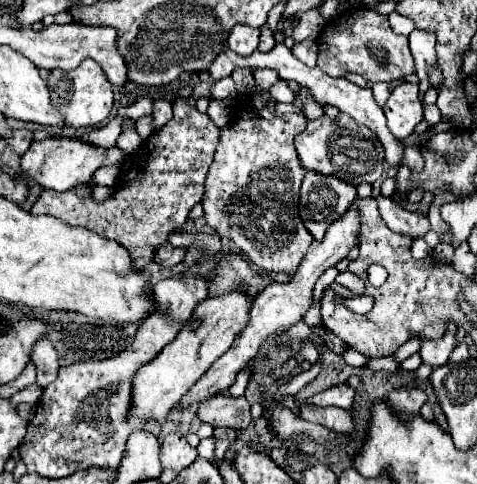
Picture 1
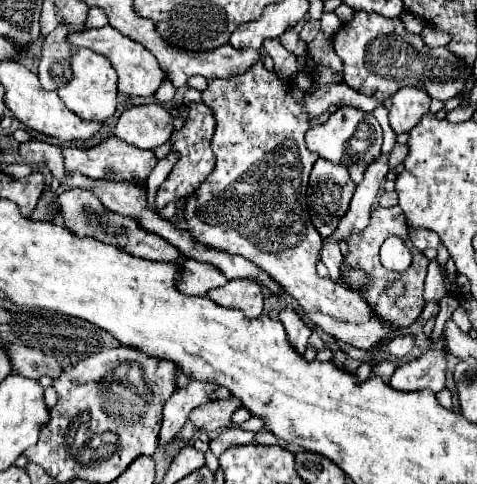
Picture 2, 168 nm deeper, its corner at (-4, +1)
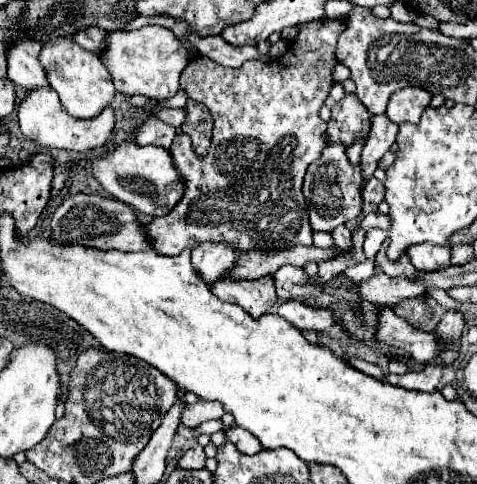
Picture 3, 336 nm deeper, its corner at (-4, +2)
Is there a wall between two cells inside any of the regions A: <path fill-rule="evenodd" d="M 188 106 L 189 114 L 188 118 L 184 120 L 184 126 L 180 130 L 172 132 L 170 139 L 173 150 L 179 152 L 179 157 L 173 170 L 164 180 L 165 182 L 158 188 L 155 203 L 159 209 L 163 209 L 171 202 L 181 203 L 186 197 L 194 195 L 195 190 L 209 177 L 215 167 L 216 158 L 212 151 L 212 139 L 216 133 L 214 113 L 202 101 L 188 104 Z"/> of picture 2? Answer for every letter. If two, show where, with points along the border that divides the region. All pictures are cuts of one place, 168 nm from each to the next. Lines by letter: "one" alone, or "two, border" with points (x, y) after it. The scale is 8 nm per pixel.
A: one

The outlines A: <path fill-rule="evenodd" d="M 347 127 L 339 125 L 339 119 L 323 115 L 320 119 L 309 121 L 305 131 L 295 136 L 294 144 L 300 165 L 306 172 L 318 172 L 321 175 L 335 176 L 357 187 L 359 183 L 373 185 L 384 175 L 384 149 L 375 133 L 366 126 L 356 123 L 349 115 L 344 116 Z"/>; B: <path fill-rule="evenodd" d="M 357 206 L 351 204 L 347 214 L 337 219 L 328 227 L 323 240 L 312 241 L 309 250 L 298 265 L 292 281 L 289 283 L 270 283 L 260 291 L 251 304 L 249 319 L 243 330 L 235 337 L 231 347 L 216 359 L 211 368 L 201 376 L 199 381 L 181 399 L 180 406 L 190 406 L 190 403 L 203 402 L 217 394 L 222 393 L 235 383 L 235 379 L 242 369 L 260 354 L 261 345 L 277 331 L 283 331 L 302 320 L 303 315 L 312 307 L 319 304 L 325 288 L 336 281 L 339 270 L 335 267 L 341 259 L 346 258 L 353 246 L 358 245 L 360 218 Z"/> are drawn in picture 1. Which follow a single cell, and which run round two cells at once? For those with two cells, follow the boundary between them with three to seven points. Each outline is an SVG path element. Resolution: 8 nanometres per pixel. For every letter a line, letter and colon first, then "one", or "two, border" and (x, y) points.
A: one
B: two, border (334, 266), (330, 266), (314, 283), (311, 296), (312, 303)

